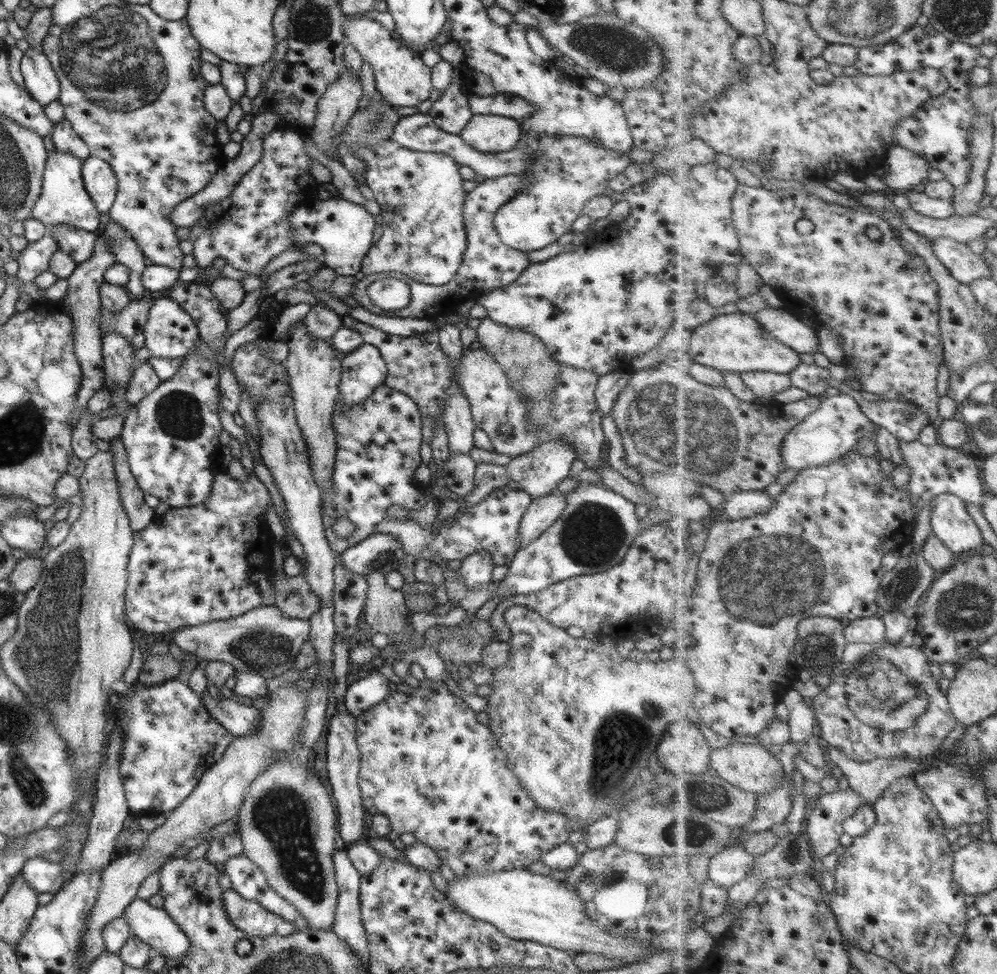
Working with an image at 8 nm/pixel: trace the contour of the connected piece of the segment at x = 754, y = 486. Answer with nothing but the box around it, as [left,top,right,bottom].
[609,349,822,497]

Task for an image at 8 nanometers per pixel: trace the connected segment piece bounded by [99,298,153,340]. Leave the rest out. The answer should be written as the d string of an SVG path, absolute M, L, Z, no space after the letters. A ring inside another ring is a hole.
M144 298L133 300L121 309L121 312L113 314L111 318L99 319L99 333L101 338L107 331L115 331L123 338L130 340L137 331L142 331L147 322L147 309L151 307L153 300Z

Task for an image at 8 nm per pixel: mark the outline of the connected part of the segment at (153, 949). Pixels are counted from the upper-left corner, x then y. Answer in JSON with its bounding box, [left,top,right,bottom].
[123,897,191,958]

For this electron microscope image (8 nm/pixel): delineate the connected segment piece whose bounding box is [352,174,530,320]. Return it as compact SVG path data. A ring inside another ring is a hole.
M507 174L497 178L483 179L475 187L464 194L462 204L461 222L466 234L466 247L463 252L463 260L455 272L455 276L442 286L423 285L399 272L383 272L377 274L365 274L361 280L355 282L355 292L352 298L359 302L360 306L371 314L385 315L391 318L417 318L435 320L438 316L445 316L454 312L465 301L474 301L485 292L499 289L515 282L519 274L529 266L527 253L519 253L504 245L493 226L495 211L503 203L506 203L515 193L524 189L528 180L519 174ZM386 278L394 278L404 282L410 291L410 300L407 306L399 310L383 310L374 306L365 294L367 287L375 281Z

